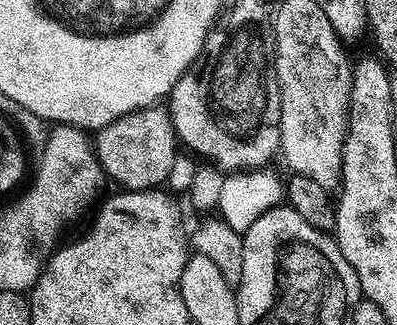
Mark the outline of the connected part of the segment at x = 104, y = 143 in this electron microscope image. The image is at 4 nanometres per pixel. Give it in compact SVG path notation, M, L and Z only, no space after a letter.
M165 106L142 107L128 113L106 127L97 128L93 140L94 153L105 176L115 179L119 188L127 191L152 191L163 186L162 182L174 171L174 158L180 152L178 134Z

